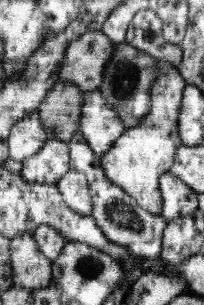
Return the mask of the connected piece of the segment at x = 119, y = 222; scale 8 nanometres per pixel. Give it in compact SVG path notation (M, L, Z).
M80 130L76 131L67 145L71 156L69 168L81 172L87 179L93 200L91 216L104 235L107 235L112 242L123 245L136 256L158 256L163 246L164 231L170 221L166 220L163 215L156 215L142 208L132 195L128 195L123 188L117 187L106 178L101 159L95 155Z

